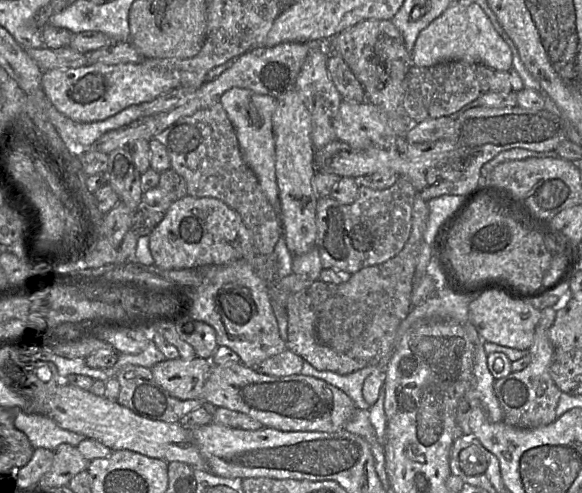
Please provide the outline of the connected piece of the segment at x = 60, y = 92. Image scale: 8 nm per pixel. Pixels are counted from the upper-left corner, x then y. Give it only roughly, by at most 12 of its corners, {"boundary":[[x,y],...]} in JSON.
{"boundary":[[143,64],[53,69],[42,89],[79,123],[173,89]]}

